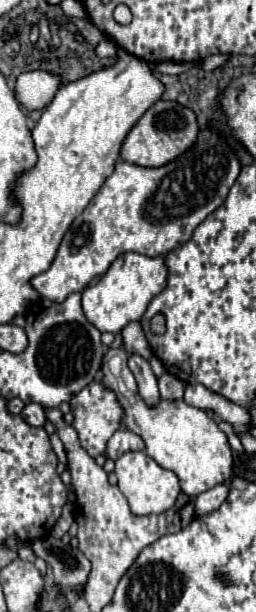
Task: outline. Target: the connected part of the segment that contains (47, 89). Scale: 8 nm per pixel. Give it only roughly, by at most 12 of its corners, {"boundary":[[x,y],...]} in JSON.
{"boundary":[[44,70],[16,80],[24,108],[40,110],[52,102],[60,78]]}

